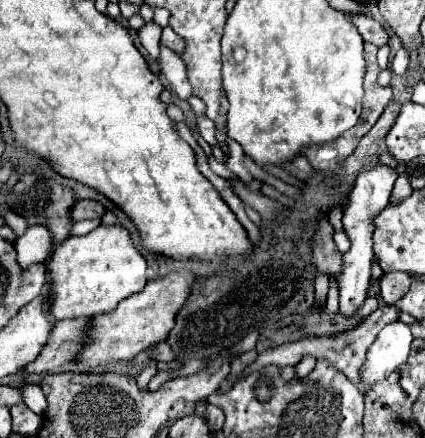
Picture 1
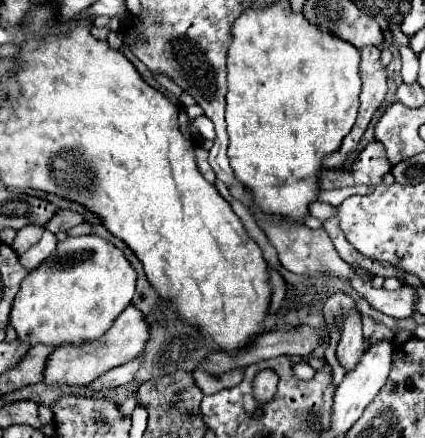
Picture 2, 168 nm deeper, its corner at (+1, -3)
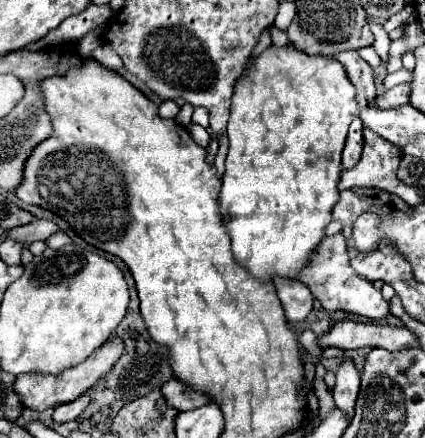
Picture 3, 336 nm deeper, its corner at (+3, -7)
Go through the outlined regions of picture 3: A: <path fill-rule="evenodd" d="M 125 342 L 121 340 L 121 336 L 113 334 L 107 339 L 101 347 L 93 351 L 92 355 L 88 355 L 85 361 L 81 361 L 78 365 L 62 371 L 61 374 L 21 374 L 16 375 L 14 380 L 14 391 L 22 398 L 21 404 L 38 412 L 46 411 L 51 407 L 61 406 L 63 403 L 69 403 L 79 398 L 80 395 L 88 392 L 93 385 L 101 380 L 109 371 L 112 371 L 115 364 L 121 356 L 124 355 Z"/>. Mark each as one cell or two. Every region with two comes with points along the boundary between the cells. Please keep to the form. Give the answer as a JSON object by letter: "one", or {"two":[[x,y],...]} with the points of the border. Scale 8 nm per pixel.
{"A":"one"}

